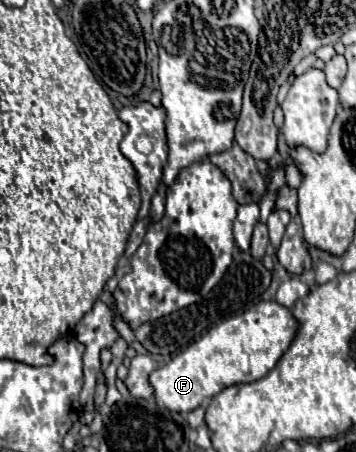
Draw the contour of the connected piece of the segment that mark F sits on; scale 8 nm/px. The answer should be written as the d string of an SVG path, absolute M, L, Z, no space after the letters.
M262 300L262 302L254 304L244 314L228 318L228 320L212 326L198 342L190 344L184 352L180 352L176 358L172 358L164 368L154 370L150 374L150 382L152 382L154 394L156 394L156 402L168 410L186 414L186 412L198 408L204 398L212 398L232 384L248 384L248 382L260 380L276 366L280 356L288 350L290 342L296 336L296 330L298 330L298 322L292 316L290 308L286 308L274 300Z

